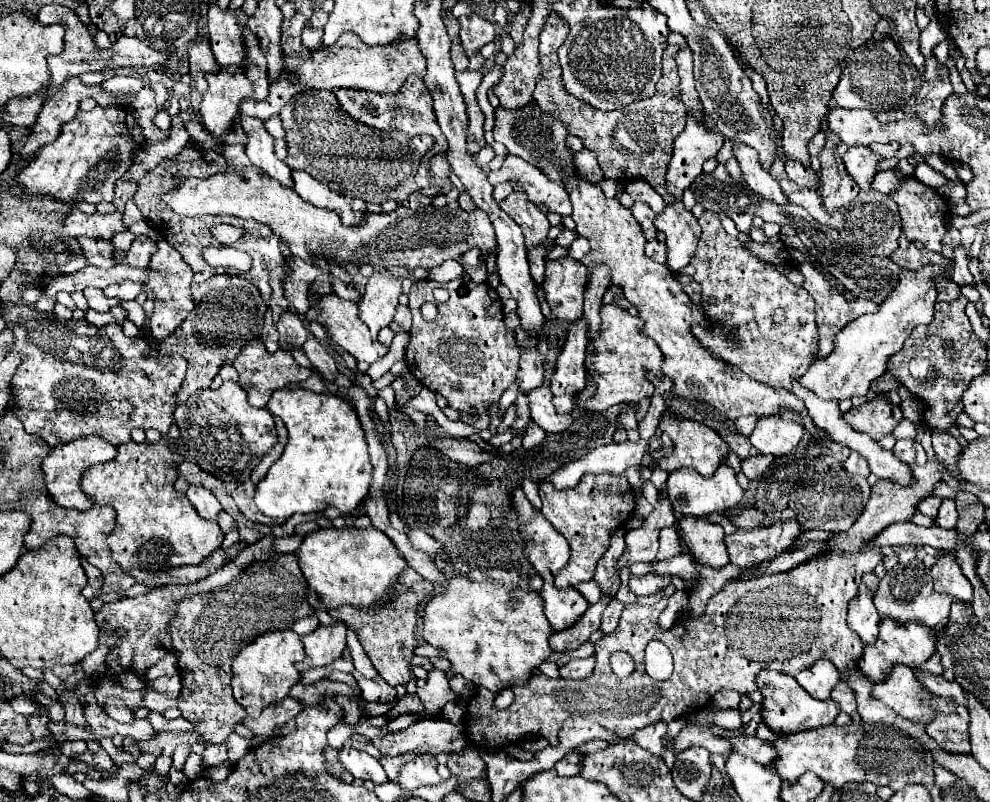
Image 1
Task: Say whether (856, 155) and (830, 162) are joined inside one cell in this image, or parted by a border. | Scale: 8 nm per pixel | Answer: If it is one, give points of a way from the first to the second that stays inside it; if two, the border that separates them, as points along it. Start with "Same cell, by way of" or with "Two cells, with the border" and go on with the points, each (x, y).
Two cells, with the border (842, 157), (846, 171), (849, 172), (849, 174), (853, 177), (853, 180), (855, 180), (855, 182), (858, 184), (858, 187), (861, 187), (861, 191)

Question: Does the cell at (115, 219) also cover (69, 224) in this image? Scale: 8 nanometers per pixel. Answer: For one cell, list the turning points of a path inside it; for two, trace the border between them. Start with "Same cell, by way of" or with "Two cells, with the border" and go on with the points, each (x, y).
Same cell, by way of (91, 220), (82, 229)

